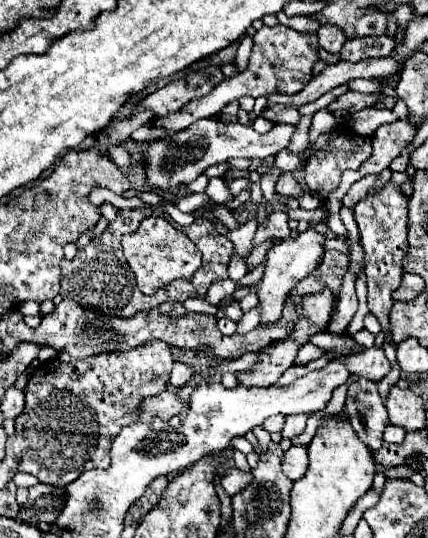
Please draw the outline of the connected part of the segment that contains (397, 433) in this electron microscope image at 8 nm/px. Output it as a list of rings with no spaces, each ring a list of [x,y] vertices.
[[[387,425],[385,433],[383,433],[383,439],[387,443],[393,443],[393,445],[401,445],[403,439],[405,439],[405,429],[397,427],[397,425]]]

